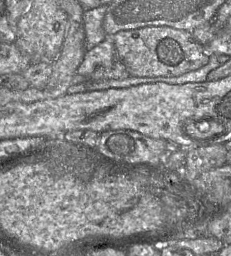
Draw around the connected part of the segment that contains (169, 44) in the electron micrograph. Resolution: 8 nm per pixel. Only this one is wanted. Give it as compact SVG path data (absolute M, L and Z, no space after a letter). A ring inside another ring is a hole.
M148 26L119 31L111 37L116 58L133 77L178 77L200 69L209 61L205 47L196 41L190 31L169 26Z

